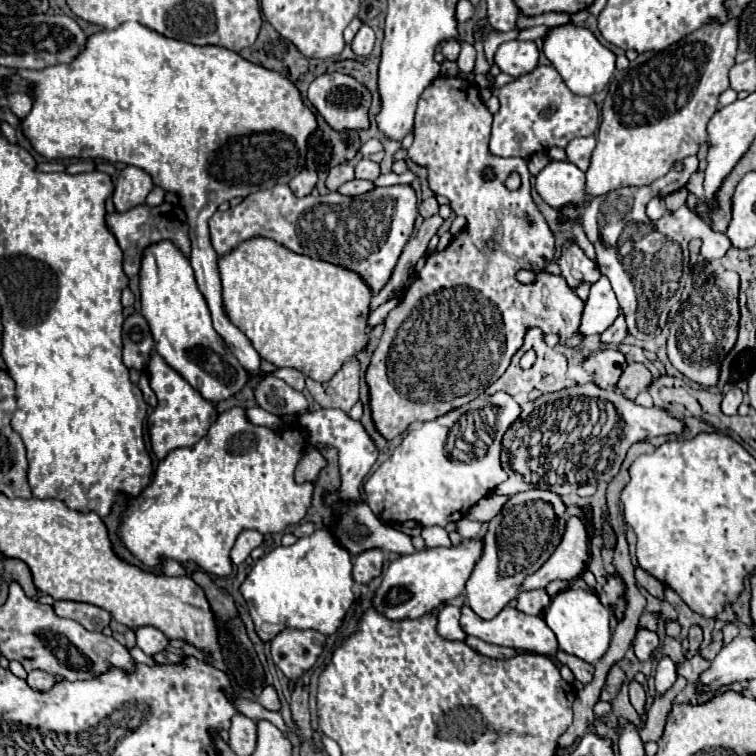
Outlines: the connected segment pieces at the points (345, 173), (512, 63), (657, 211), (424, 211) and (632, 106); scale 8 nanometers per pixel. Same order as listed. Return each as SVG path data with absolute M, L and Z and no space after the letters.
M340 164L330 170L326 186L328 186L328 190L338 190L344 182L348 182L352 178L354 178L354 168L350 164Z
M510 40L498 46L494 54L494 62L502 72L510 74L512 78L518 78L536 68L538 56L540 56L540 50L536 48L534 42Z
M652 198L648 202L648 208L646 208L646 214L650 220L660 220L664 214L666 214L666 206L664 206L664 200L662 198Z
M432 196L432 198L422 200L422 204L418 206L418 212L420 212L422 218L430 218L430 216L438 214L438 202L436 202L436 198Z
M730 18L728 24L708 22L678 44L668 46L664 52L638 54L626 70L616 72L602 106L602 124L596 138L598 144L586 172L586 194L600 196L620 186L648 186L666 176L674 162L696 154L700 144L708 142L706 124L718 110L720 92L728 88L728 72L734 66L736 52L738 20Z

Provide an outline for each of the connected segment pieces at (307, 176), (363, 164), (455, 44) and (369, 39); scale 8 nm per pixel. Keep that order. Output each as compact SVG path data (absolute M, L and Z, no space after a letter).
M300 172L298 176L294 176L292 180L290 180L290 190L298 196L298 198L302 198L302 196L308 196L312 190L314 190L314 186L316 186L316 174L310 174L310 172Z
M362 158L356 164L356 178L364 178L364 180L376 180L380 176L380 164L368 158Z
M454 38L446 40L444 46L442 46L442 54L446 56L446 60L456 60L458 54L460 54L460 50L462 50L462 46L460 46L460 42L454 40Z
M362 24L362 28L358 30L358 34L354 36L352 40L352 50L358 54L358 56L368 56L374 48L374 30L368 26L368 24Z

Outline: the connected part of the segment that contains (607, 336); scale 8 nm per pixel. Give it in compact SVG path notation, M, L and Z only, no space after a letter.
M620 314L620 316L614 320L614 324L612 324L608 330L602 332L602 342L608 342L608 344L618 346L626 334L628 334L628 330L626 330L626 320L624 320L624 316Z

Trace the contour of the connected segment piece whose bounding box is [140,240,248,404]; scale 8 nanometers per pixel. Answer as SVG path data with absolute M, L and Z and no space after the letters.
M158 242L148 246L140 268L140 304L142 316L150 324L156 352L174 368L186 382L198 382L196 390L208 402L222 402L238 394L248 384L248 370L226 354L230 352L224 340L216 334L210 320L210 310L204 296L198 292L190 262L172 242Z

